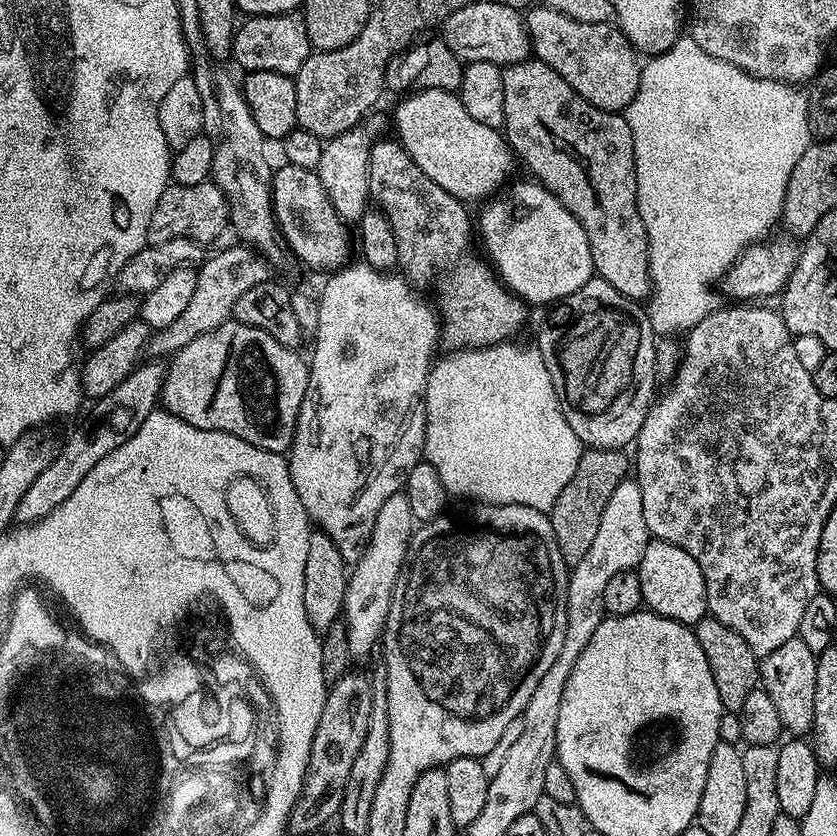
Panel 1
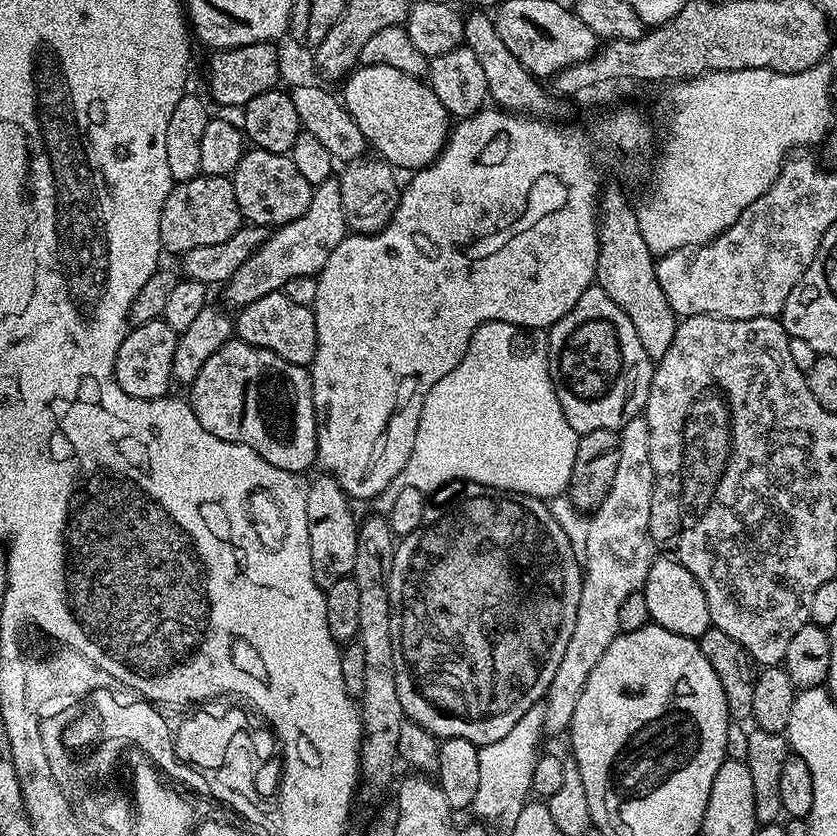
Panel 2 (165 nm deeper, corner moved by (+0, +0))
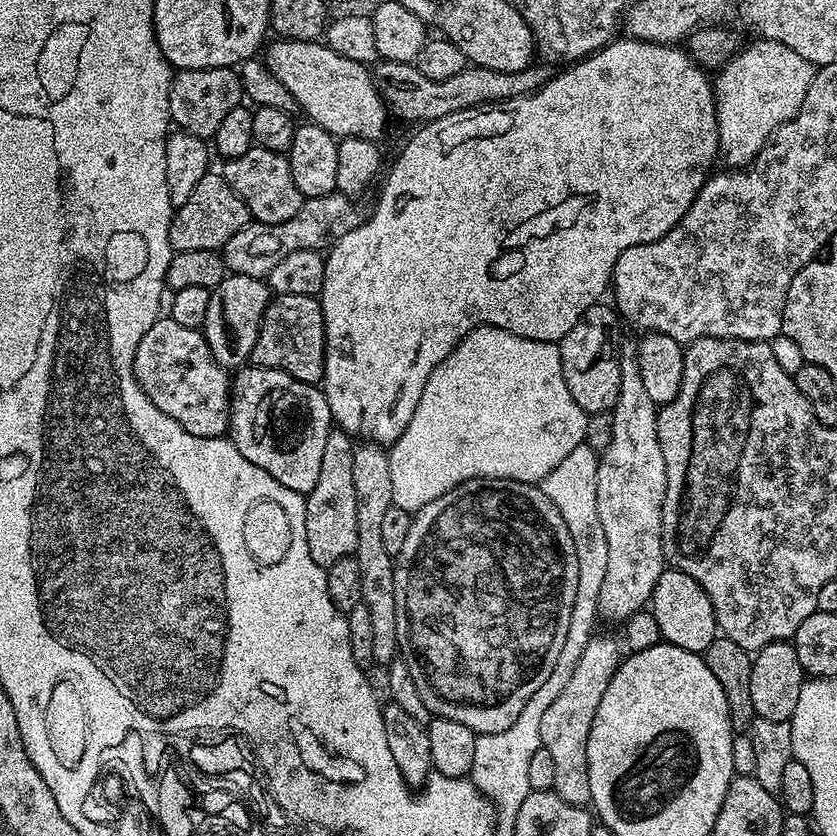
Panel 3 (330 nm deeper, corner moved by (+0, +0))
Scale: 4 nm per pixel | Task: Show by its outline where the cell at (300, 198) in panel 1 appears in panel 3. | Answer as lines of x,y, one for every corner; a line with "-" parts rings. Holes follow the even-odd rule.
254,146
242,154
242,158
234,158
223,165
224,181
242,198
248,207
249,217
257,224
277,224
286,222
286,218
294,218
298,210
302,210
306,197
294,186
294,174
290,174
290,162
287,155
274,150
266,150

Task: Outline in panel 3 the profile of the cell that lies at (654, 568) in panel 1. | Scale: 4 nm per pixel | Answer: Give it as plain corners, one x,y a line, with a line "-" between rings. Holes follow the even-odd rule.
665,570
660,575
652,591
650,610
654,618
658,618
661,637
669,644
682,646
682,650
703,654
718,635
714,606
706,590
702,590
702,586
698,586
698,582
685,572

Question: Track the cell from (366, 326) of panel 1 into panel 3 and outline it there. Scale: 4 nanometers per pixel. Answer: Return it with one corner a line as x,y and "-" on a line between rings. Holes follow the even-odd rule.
631,38
613,39
604,47
596,49
592,55
584,57
583,60
575,61
571,66
565,67
560,72
553,75
548,83
543,84
541,88
528,96
516,96
513,100
502,100
495,104
479,104
477,108
467,108
461,112
450,114
446,118
421,123
417,127
420,129
405,142
404,149
397,154
396,161
393,162
392,169
389,170
388,177
384,180
384,189
381,190
380,197
376,200
376,209
373,210
372,216
370,212
370,215
357,228
350,230
350,234
342,234
342,238
338,238
338,242
327,249
324,256
326,278
322,282
322,290
318,297
324,315
324,325
326,326
326,358
324,359
322,391
326,402
330,406
333,425
339,431
347,432
349,436
359,438
361,441
381,446
395,444
398,438
402,438
406,426
410,426
410,418
414,418
414,409
418,406
418,398
422,398
422,390
426,390
426,378
430,378
430,374
436,369
438,362
445,360
454,350
454,346
458,346
458,342
462,342
462,338
466,338
466,334
470,334
478,327
487,326
489,328
510,330
510,334
518,334
522,338
530,338
538,342
550,342
551,344
563,340
566,334
570,334
570,330
574,330
574,322
578,322
578,318
582,318
582,314
586,314
586,310
590,310
590,306
601,303
603,296
600,295
609,291
612,283
612,271
621,254
630,250
630,246
638,246
662,238
683,218
686,210
690,210
694,198
702,190
705,180
713,171
712,163
718,160
720,150
720,131
718,130
718,118
716,117
716,93
709,73
701,68
683,47
670,44
651,44
648,40
633,40

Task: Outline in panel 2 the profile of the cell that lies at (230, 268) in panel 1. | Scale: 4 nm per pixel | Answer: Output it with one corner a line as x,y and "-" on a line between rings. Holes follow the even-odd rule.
333,178
315,185
306,214
275,229
268,239
264,240
262,246
246,262
242,262
238,270
234,270
228,283
223,285
223,303
229,309
239,310
257,298
263,298
265,294
281,291
286,282
290,282
290,278
319,277
326,266
326,258
334,254
338,242
342,242
349,232
346,213
342,206
339,179

